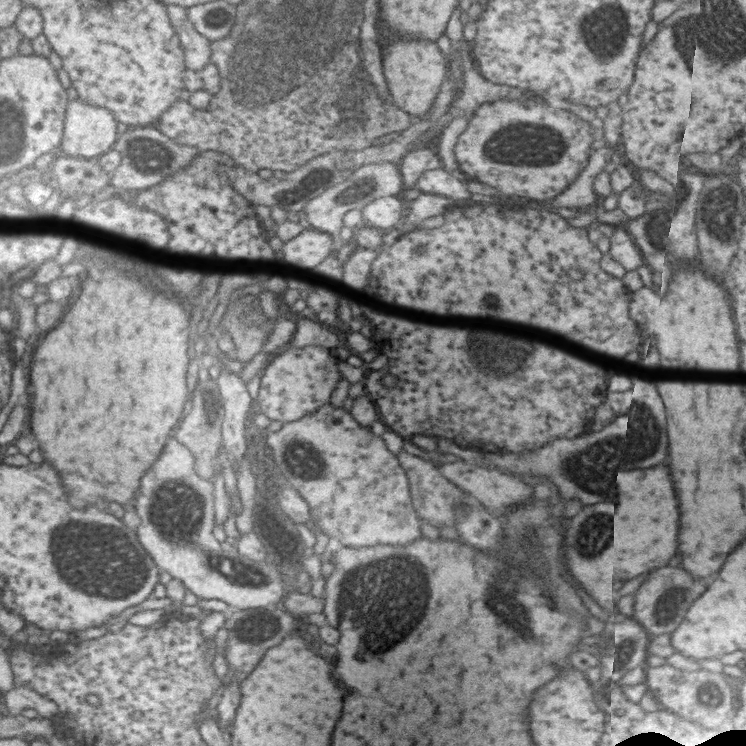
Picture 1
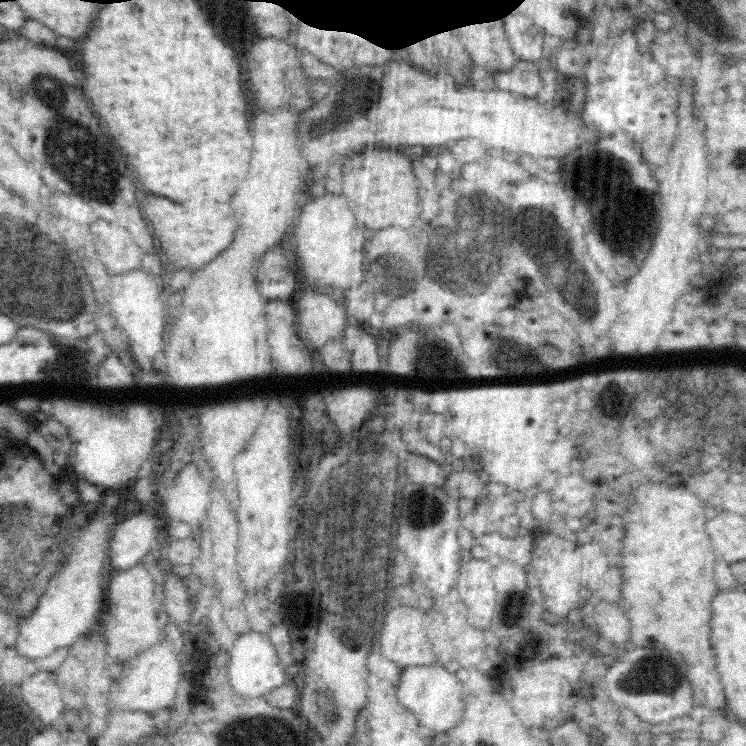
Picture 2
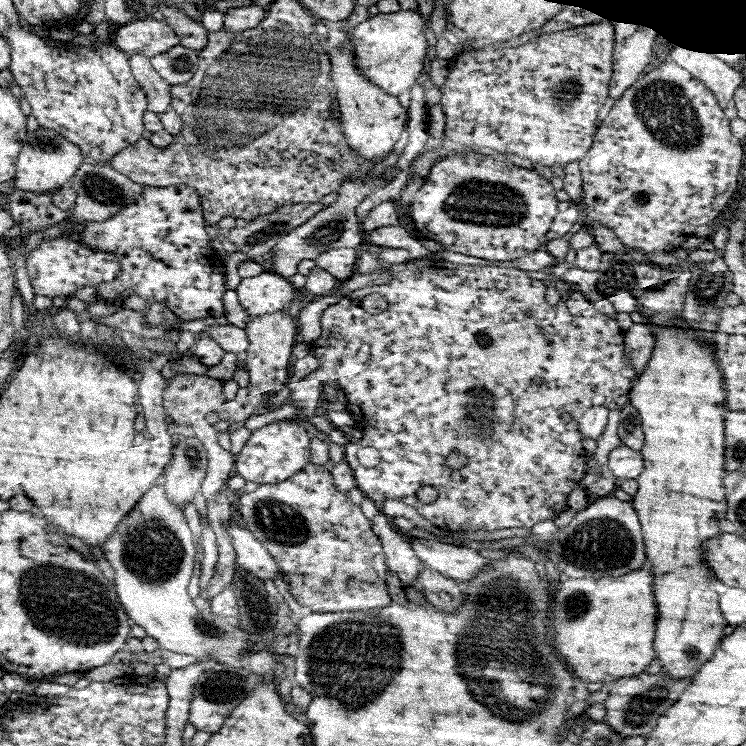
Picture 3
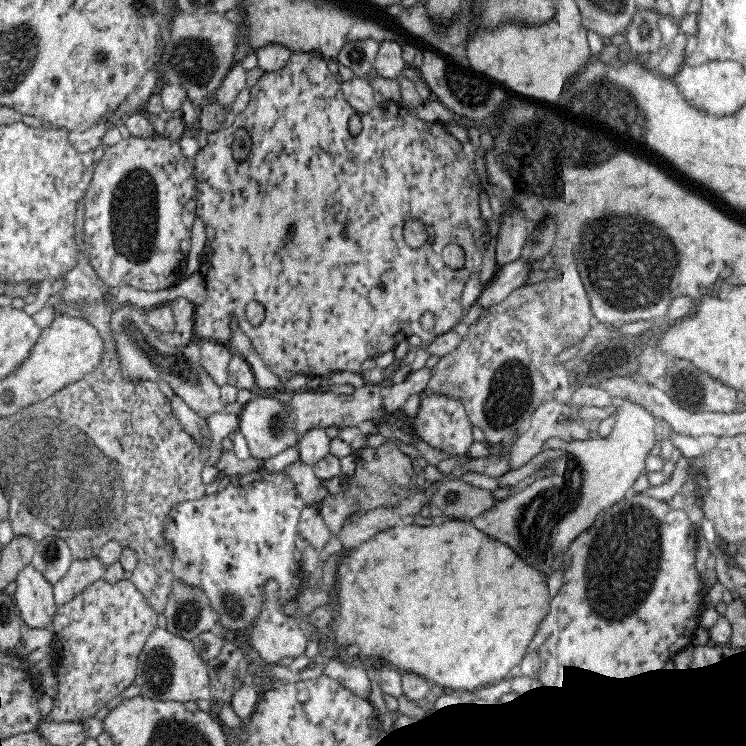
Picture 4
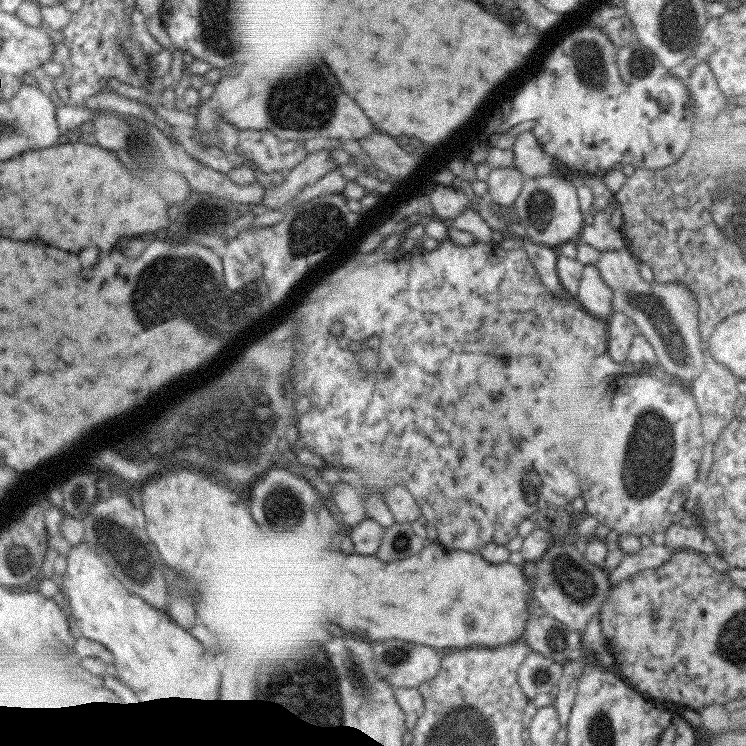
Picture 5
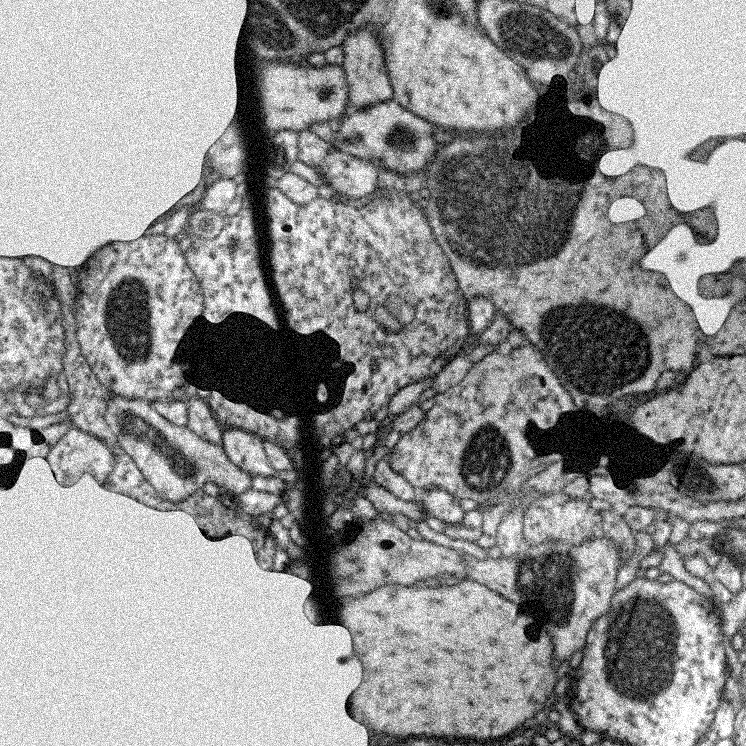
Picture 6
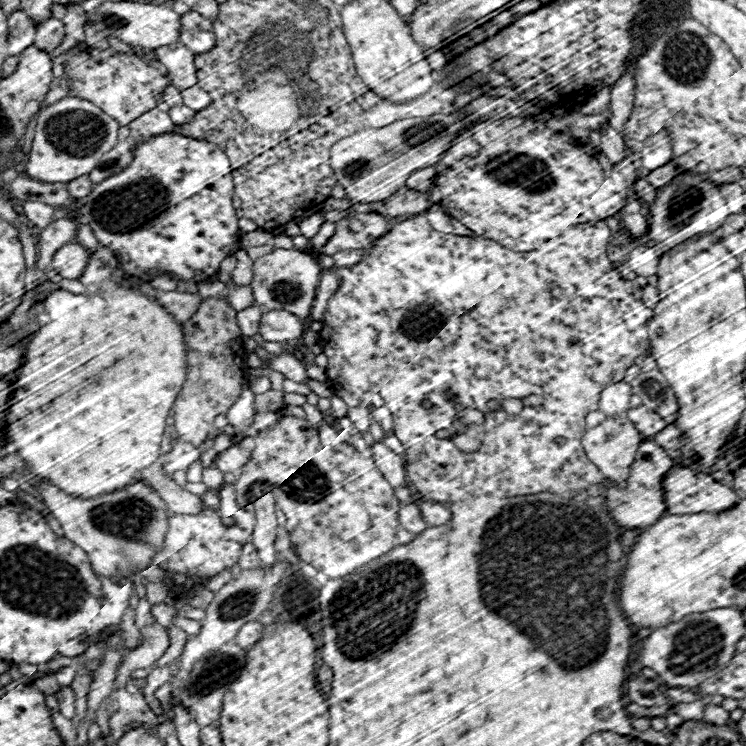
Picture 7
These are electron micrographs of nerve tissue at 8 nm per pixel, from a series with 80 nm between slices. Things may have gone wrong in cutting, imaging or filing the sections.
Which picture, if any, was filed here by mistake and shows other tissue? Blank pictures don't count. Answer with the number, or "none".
2

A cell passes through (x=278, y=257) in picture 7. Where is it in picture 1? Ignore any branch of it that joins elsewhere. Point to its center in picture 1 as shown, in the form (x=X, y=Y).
(x=306, y=250)

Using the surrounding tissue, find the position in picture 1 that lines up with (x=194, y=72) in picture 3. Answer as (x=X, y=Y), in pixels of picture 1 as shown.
(x=232, y=23)

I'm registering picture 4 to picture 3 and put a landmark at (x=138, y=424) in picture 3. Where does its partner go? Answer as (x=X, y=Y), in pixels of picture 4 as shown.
(x=416, y=525)

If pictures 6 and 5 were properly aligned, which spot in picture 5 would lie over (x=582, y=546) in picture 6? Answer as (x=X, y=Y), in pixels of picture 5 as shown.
(x=261, y=116)

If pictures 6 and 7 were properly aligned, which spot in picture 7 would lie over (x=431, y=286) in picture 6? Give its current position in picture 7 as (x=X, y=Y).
(x=484, y=475)

